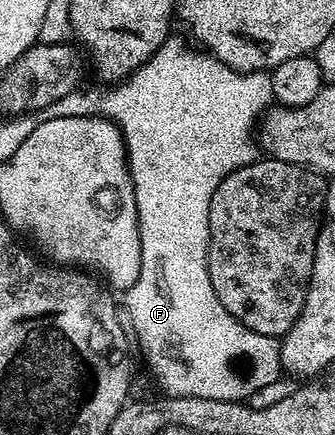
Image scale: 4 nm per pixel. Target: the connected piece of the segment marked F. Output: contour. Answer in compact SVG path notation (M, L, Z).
M175 37L168 38L163 47L145 65L124 79L114 89L99 91L86 91L80 89L71 95L61 97L49 108L54 117L77 117L78 115L102 115L119 125L119 131L123 134L123 140L127 146L127 168L131 170L131 180L135 186L135 200L137 201L137 217L139 218L139 232L141 233L141 273L137 281L125 293L127 299L127 311L131 314L129 327L133 332L133 339L139 342L143 350L143 359L151 366L151 375L159 382L159 387L164 396L180 395L181 397L213 397L214 399L234 399L247 401L253 393L265 389L265 385L273 385L281 377L283 366L279 356L280 340L274 335L262 335L253 333L244 323L237 321L217 301L217 293L213 293L213 285L209 281L209 269L207 268L207 242L209 241L209 205L213 201L213 193L217 193L217 185L229 177L237 169L254 163L257 158L257 139L251 134L256 134L257 124L267 114L273 103L273 85L271 76L267 71L234 71L229 65L225 65L220 59L210 53L198 55L191 47L186 47L181 40Z

